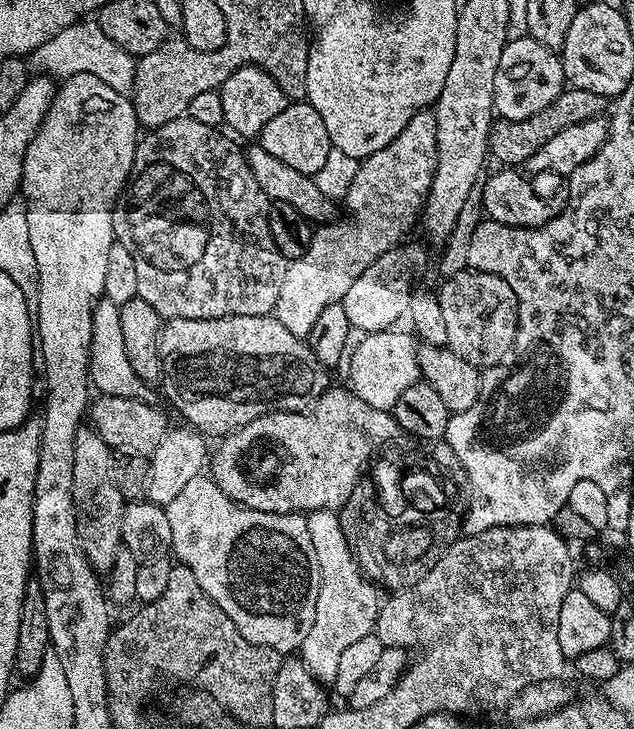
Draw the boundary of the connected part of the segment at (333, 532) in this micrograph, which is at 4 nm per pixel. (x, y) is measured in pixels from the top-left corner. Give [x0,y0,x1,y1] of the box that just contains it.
[298,508,382,686]

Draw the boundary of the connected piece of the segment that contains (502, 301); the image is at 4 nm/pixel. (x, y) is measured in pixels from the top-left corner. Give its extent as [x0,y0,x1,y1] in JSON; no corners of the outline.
[438,270,518,366]

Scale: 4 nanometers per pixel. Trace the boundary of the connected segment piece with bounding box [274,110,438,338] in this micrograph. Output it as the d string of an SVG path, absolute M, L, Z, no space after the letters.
M425 110L414 114L414 118L406 122L402 134L398 134L398 138L390 142L390 146L382 146L382 150L359 161L354 180L350 183L348 192L342 197L343 207L344 204L348 207L348 217L345 220L337 218L327 224L319 225L312 233L312 241L306 254L288 264L286 274L282 278L282 290L278 290L278 302L274 309L276 320L282 322L286 330L301 338L307 338L310 326L314 326L318 314L322 314L326 306L341 303L346 290L354 286L358 274L362 274L362 270L366 270L366 266L370 266L382 254L397 247L405 239L404 232L410 231L414 226L417 227L424 200L428 196L428 187L436 169L437 142L435 111Z

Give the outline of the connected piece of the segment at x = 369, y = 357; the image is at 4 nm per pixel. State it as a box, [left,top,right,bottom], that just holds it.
[346,330,421,409]

